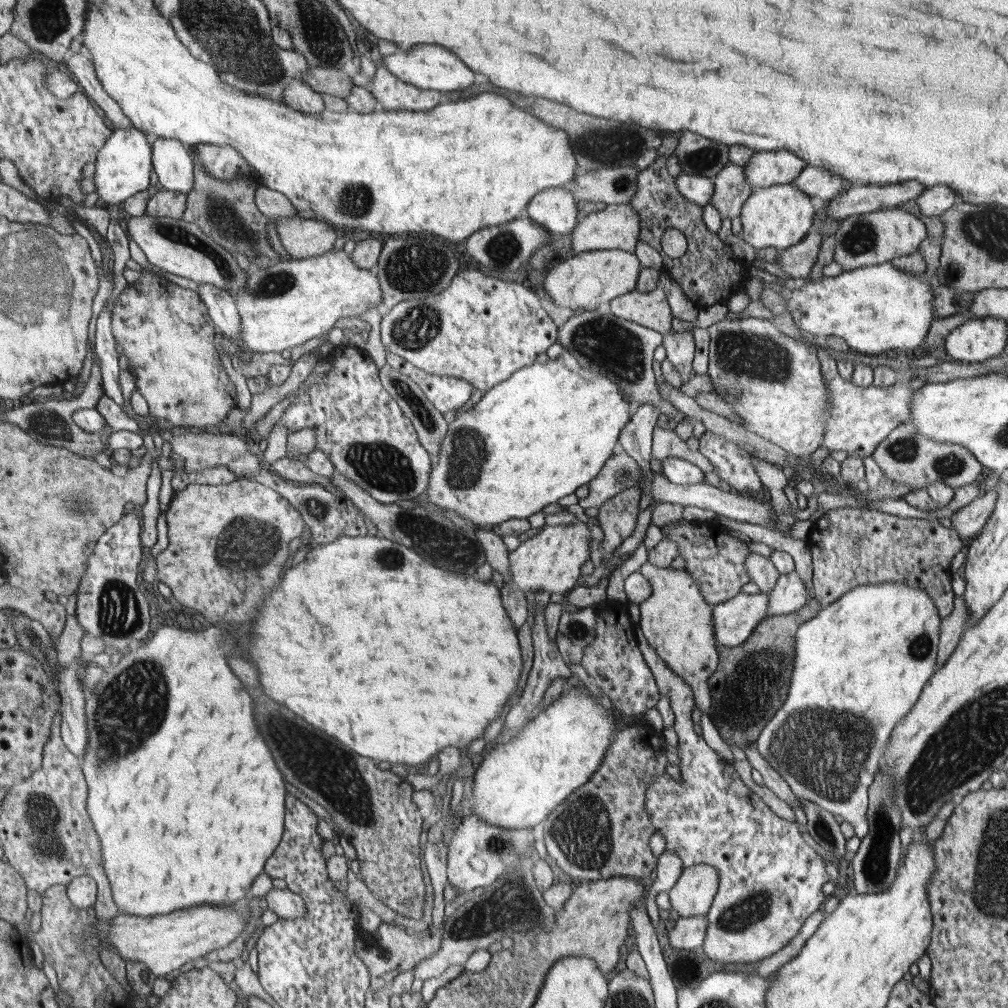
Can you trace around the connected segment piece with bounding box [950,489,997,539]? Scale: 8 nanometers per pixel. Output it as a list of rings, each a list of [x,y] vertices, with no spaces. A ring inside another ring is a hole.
[[[994,489],[984,496],[980,495],[973,499],[968,505],[962,506],[952,514],[950,519],[952,529],[961,539],[975,537],[988,521],[996,499],[997,493]]]

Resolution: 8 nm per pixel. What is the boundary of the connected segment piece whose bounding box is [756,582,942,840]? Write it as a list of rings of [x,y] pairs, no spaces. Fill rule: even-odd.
[[[883,582],[883,584],[870,584],[854,588],[832,604],[823,607],[814,618],[807,620],[798,627],[796,641],[794,641],[794,650],[796,650],[794,653],[794,674],[792,681],[790,681],[790,692],[786,695],[786,703],[782,704],[772,720],[766,723],[766,727],[756,740],[758,752],[764,756],[764,760],[768,760],[777,774],[786,780],[791,791],[799,800],[804,798],[808,802],[814,802],[838,818],[850,822],[854,827],[856,837],[860,840],[869,834],[869,824],[866,820],[869,807],[868,789],[878,772],[878,761],[884,753],[884,744],[888,740],[888,734],[896,722],[904,719],[904,715],[918,702],[920,692],[924,689],[926,681],[932,677],[937,666],[940,621],[942,621],[942,616],[938,616],[934,602],[921,589],[911,588],[899,584],[899,582]]]

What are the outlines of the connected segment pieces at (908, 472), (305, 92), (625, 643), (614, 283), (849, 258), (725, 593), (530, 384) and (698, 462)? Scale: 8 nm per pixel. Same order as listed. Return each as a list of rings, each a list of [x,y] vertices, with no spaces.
[[[904,421],[894,428],[888,437],[878,444],[871,458],[886,478],[912,491],[921,487],[927,488],[934,482],[942,482],[956,490],[958,487],[974,483],[982,472],[982,466],[966,448],[960,444],[936,442],[921,432],[916,432],[914,424],[909,421]]]
[[[294,79],[294,82],[286,85],[282,96],[286,105],[299,112],[321,114],[325,110],[320,93],[302,80]]]
[[[606,599],[594,607],[600,614],[596,637],[590,645],[582,647],[584,655],[580,666],[604,690],[606,699],[616,712],[634,718],[642,716],[647,710],[657,707],[661,693],[652,669],[641,652],[640,634],[628,617],[627,604]]]
[[[619,249],[575,253],[568,259],[559,260],[544,275],[542,288],[560,308],[568,306],[572,310],[584,308],[586,311],[604,309],[612,299],[635,290],[640,266],[635,253]]]
[[[897,207],[854,214],[841,221],[834,234],[834,261],[838,262],[844,271],[891,262],[895,258],[916,252],[927,236],[926,224],[922,220]]]
[[[714,519],[710,522],[679,522],[675,524],[671,530],[669,530],[669,537],[673,540],[674,544],[678,544],[680,548],[680,556],[684,558],[684,568],[690,576],[694,576],[694,582],[698,586],[698,591],[704,598],[704,601],[708,602],[710,605],[717,605],[724,601],[732,600],[734,597],[738,596],[738,592],[742,590],[744,584],[750,582],[750,575],[746,573],[746,556],[751,554],[750,549],[748,549],[747,543],[740,538],[734,538],[730,534],[731,530],[722,526],[719,522]]]
[[[564,351],[558,358],[548,359],[545,363],[534,362],[530,367],[521,368],[509,379],[498,383],[496,387],[486,391],[482,398],[469,410],[460,412],[453,422],[448,424],[448,433],[440,443],[437,461],[433,461],[429,473],[429,487],[425,491],[429,507],[436,511],[450,511],[467,520],[468,525],[476,528],[495,529],[510,518],[528,518],[543,510],[548,504],[557,503],[560,498],[574,493],[578,486],[586,485],[602,469],[602,466],[618,451],[618,435],[624,425],[630,421],[630,402],[624,400],[618,386],[610,382],[606,376],[594,373],[585,368],[572,354]]]
[[[658,425],[654,426],[651,457],[657,460],[666,458],[680,458],[692,462],[703,474],[714,472],[710,461],[700,454],[700,451],[691,451],[685,440],[682,440],[674,430],[664,429]]]

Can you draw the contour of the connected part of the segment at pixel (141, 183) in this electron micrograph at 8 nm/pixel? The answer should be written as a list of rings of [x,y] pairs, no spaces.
[[[134,126],[114,129],[114,134],[106,140],[104,147],[98,151],[94,182],[96,194],[106,204],[118,204],[130,196],[150,189],[150,174],[153,170],[153,145],[144,130]]]

